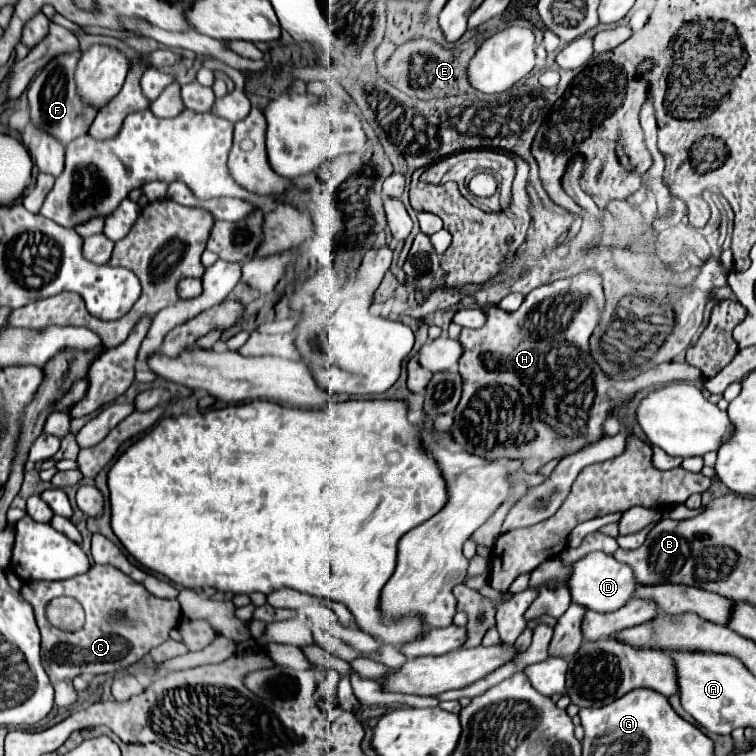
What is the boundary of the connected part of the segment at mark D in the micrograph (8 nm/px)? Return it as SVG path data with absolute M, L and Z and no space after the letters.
M595 551L583 557L581 561L573 563L569 589L571 589L573 603L579 603L591 611L607 613L607 611L617 611L625 603L629 603L629 599L633 597L633 591L637 591L637 579L633 575L633 569L627 563L617 561L613 555Z

